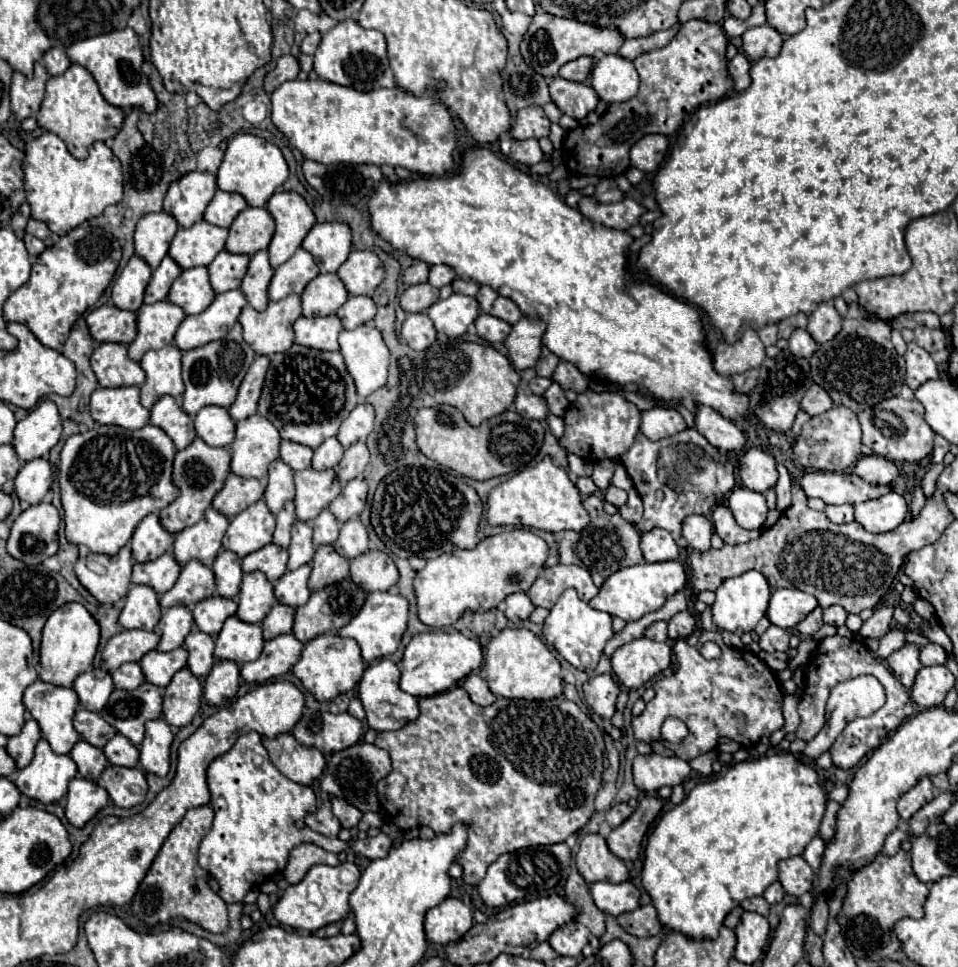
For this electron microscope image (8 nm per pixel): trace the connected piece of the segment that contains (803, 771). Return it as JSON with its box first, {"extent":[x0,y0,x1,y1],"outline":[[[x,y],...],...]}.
{"extent":[642,753,826,941],"outline":[[[774,753],[770,757],[760,757],[760,759],[754,759],[754,761],[744,761],[744,763],[736,763],[726,775],[710,781],[710,783],[700,783],[696,785],[688,795],[686,799],[676,805],[674,809],[666,811],[662,815],[662,819],[658,821],[658,825],[654,827],[654,831],[650,833],[648,841],[646,841],[646,859],[644,859],[644,873],[642,873],[642,887],[646,889],[646,893],[650,895],[652,899],[652,905],[656,907],[658,911],[658,921],[660,925],[664,925],[666,929],[670,931],[678,931],[682,935],[686,935],[688,939],[694,939],[694,941],[704,941],[704,939],[716,939],[718,937],[718,929],[724,921],[724,917],[734,909],[738,907],[744,899],[750,899],[750,897],[756,897],[756,895],[762,895],[764,889],[778,881],[778,861],[782,859],[788,859],[788,857],[794,857],[794,855],[800,855],[804,851],[804,847],[810,843],[810,839],[814,839],[814,835],[818,835],[818,827],[820,827],[820,821],[824,817],[824,811],[826,811],[826,793],[822,789],[822,781],[818,777],[818,773],[808,767],[808,765],[802,765],[792,753]]]}

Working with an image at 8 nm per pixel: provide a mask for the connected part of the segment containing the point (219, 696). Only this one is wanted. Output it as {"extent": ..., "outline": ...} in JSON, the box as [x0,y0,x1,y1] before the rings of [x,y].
{"extent":[204,661,240,705],"outline":[[[216,661],[204,679],[204,699],[208,705],[224,705],[236,697],[240,667],[230,661]]]}

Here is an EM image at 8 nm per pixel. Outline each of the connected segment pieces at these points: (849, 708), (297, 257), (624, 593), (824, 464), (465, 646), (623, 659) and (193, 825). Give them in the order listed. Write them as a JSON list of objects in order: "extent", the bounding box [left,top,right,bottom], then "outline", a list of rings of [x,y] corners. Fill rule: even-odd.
[{"extent":[802,675,886,759],"outline":[[[860,675],[860,677],[854,677],[854,679],[848,679],[844,683],[838,683],[830,697],[828,697],[828,703],[826,703],[826,725],[820,729],[820,733],[806,743],[806,749],[802,751],[806,757],[810,759],[818,759],[822,753],[826,753],[830,749],[830,745],[834,743],[834,739],[840,735],[840,731],[846,727],[846,723],[850,723],[852,719],[856,717],[866,717],[866,715],[872,715],[874,711],[878,711],[882,707],[882,703],[886,701],[886,693],[884,693],[884,687],[882,683],[872,677],[872,675]]]},{"extent":[268,249,318,301],"outline":[[[298,249],[284,265],[274,271],[268,287],[270,301],[280,301],[290,293],[300,295],[304,287],[318,275],[318,265],[308,251]]]},{"extent":[590,561,686,621],"outline":[[[662,561],[662,563],[640,563],[634,567],[624,567],[622,571],[616,571],[610,575],[604,585],[600,587],[600,593],[590,601],[590,607],[604,611],[612,617],[620,617],[622,621],[638,621],[646,613],[652,613],[664,605],[664,601],[682,591],[686,585],[686,573],[684,567],[678,561]]]},{"extent":[792,407,860,471],"outline":[[[832,407],[830,411],[824,411],[816,417],[812,417],[808,423],[804,423],[802,433],[798,435],[792,451],[796,461],[806,471],[848,471],[856,465],[860,457],[860,423],[856,413],[846,411],[846,407]]]},{"extent":[402,631,482,697],"outline":[[[432,631],[414,635],[412,641],[406,645],[404,659],[402,659],[402,691],[414,697],[428,697],[442,693],[462,681],[468,673],[478,671],[482,665],[482,647],[476,639],[464,637],[462,633],[446,633],[446,631]]]},{"extent":[610,637,672,689],"outline":[[[646,637],[634,639],[618,647],[610,657],[612,671],[628,689],[642,687],[656,673],[668,669],[670,661],[672,661],[670,645]]]},{"extent":[132,807,228,933],"outline":[[[210,807],[190,809],[164,841],[158,857],[154,859],[150,871],[142,879],[132,899],[132,913],[146,927],[184,917],[210,933],[224,933],[228,929],[226,903],[208,887],[210,875],[198,865],[198,845],[202,837],[210,831],[212,819],[214,811]]]}]

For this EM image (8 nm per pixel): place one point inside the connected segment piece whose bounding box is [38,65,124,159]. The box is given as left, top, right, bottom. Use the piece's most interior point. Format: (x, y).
(73, 108)

